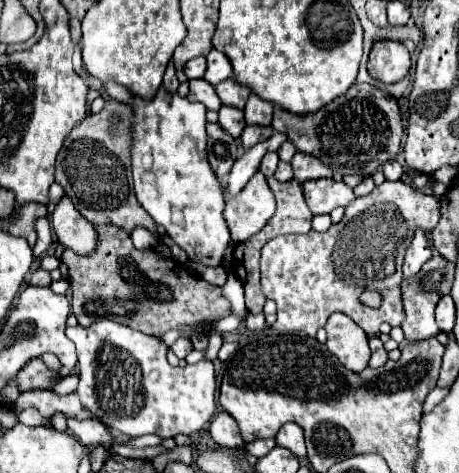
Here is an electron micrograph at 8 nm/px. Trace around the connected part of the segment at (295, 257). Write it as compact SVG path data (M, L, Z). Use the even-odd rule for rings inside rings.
M385 180L381 186L375 186L371 194L347 206L343 220L333 224L327 232L311 230L309 234L287 234L267 242L261 250L261 286L265 296L277 304L273 330L278 334L315 336L333 312L347 314L367 336L377 336L383 322L401 326L403 306L399 284L403 278L403 254L415 228L431 232L439 218L439 198L423 194L401 180ZM365 288L383 292L381 308L373 310L359 302Z

